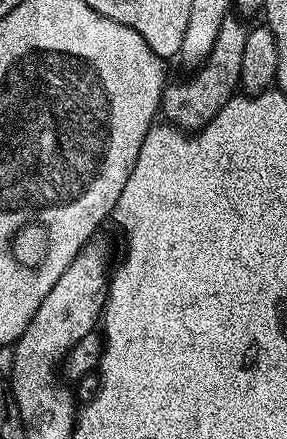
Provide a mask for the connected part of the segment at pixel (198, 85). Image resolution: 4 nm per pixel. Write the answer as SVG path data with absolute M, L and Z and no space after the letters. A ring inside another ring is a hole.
M228 16L221 24L221 30L217 32L216 43L213 50L198 68L188 78L180 82L168 81L163 87L163 100L161 114L164 119L170 120L178 129L188 132L199 130L217 114L221 108L233 97L236 97L240 89L239 77L241 76L241 56L245 53L245 36L248 23L241 19Z

